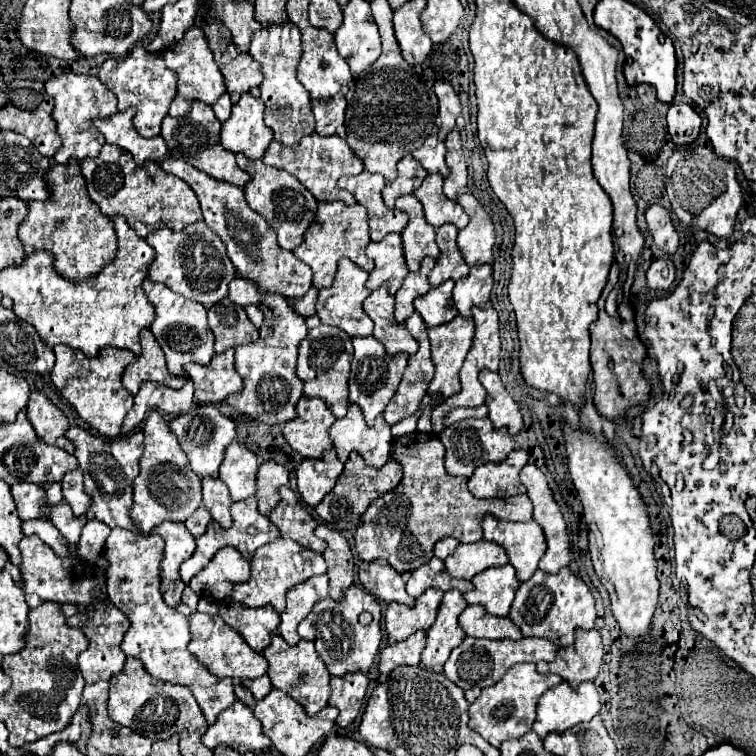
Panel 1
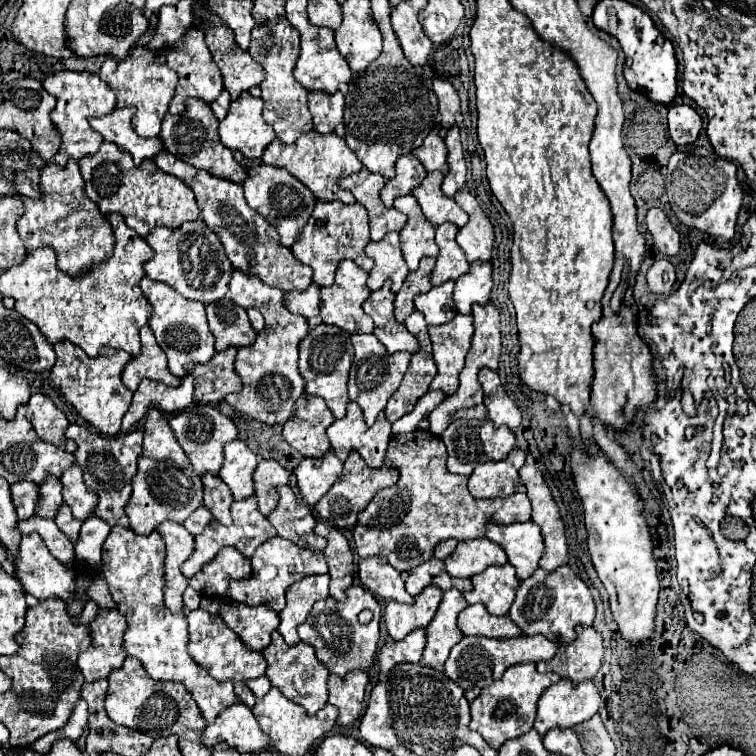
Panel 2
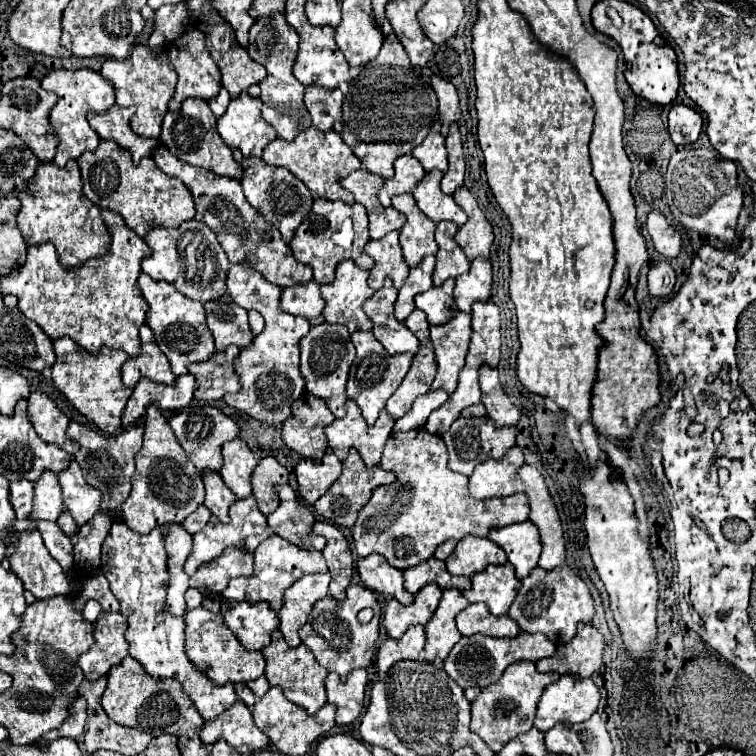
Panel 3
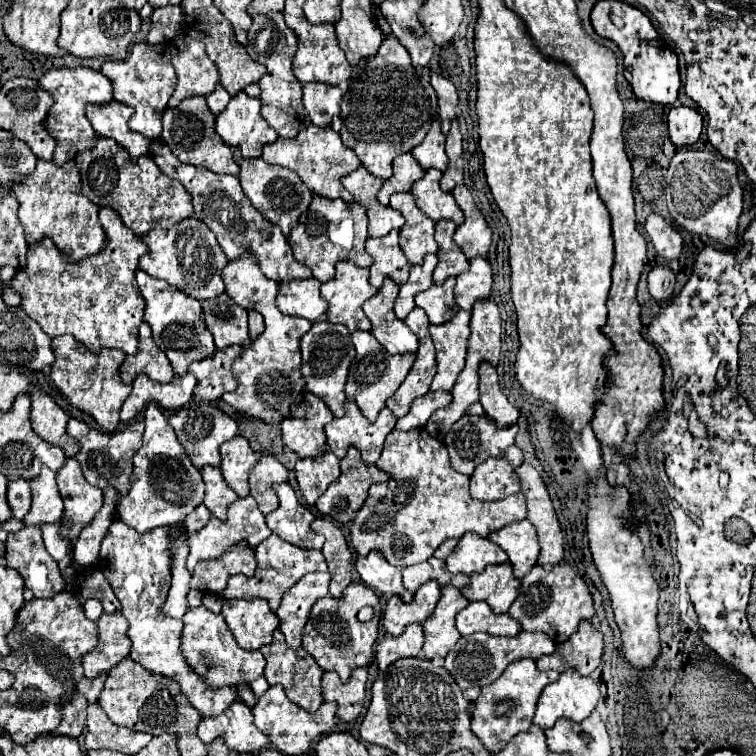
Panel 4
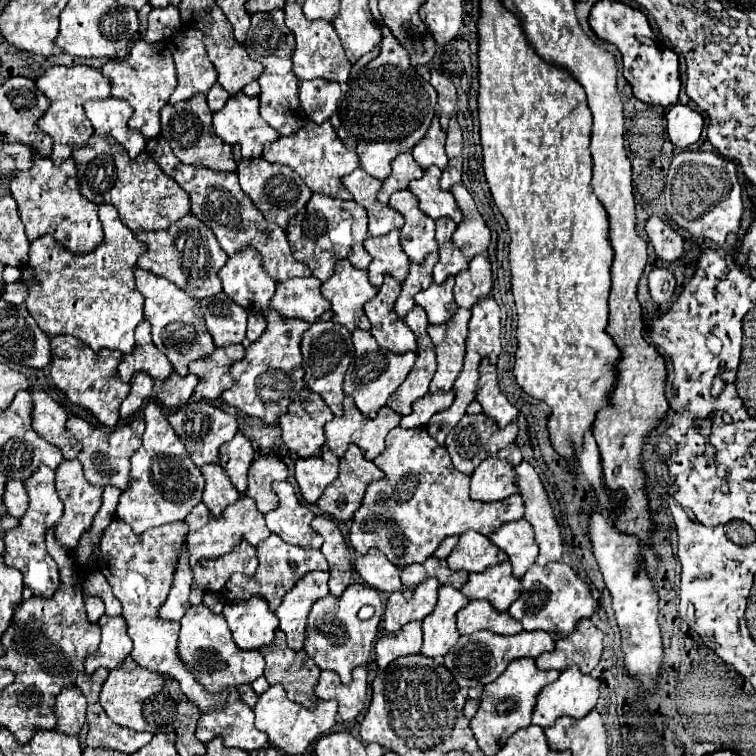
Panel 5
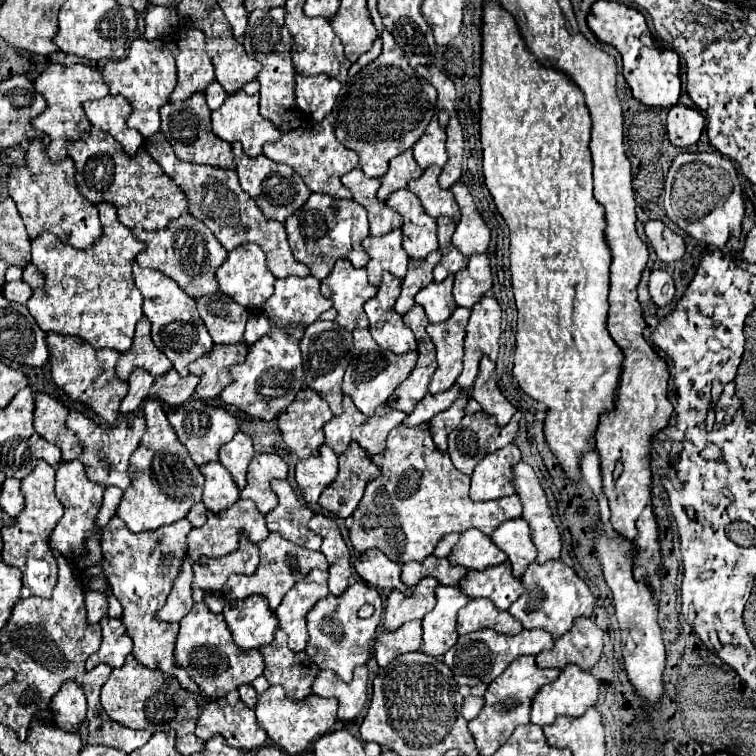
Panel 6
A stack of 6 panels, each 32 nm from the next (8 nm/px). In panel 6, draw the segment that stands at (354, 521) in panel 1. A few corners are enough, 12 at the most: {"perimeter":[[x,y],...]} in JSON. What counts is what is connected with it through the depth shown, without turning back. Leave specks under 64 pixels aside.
{"perimeter":[[354,442],[318,504],[334,516],[356,510],[380,470]]}

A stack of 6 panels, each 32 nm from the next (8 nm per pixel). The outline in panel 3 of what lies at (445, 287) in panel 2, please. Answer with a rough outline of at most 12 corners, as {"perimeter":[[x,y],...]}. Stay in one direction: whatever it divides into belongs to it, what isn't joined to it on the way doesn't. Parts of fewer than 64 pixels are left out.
{"perimeter":[[454,280],[416,296],[430,324],[444,324],[458,308]]}

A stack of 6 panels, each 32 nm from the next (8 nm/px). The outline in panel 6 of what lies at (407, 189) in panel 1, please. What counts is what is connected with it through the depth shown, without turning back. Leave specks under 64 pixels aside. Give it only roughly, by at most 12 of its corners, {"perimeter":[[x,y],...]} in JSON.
{"perimeter":[[412,150],[392,158],[380,178],[378,200],[422,176]]}

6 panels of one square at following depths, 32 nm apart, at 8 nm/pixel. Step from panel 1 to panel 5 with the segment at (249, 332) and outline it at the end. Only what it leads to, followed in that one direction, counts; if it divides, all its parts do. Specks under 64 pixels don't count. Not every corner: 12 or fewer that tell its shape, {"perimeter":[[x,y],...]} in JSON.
{"perimeter":[[226,294],[198,300],[216,346],[246,340],[248,312]]}

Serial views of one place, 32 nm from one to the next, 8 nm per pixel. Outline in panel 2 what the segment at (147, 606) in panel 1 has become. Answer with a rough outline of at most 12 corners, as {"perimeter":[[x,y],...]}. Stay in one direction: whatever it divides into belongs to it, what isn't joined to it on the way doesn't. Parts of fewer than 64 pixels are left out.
{"perimeter":[[112,526],[102,574],[124,646],[154,680],[182,682],[210,724],[238,698],[186,652],[164,610],[164,540]]}

